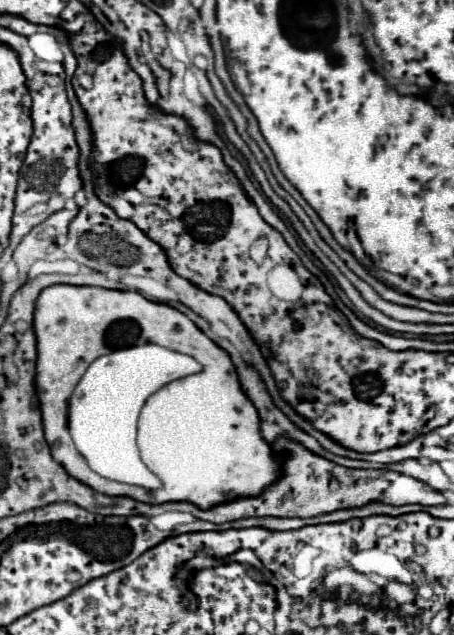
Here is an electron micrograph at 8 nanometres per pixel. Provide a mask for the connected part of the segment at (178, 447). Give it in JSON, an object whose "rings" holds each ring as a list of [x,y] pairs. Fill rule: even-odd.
{"rings":[[[50,285],[46,289],[40,291],[38,299],[36,299],[36,305],[34,305],[34,333],[36,333],[36,349],[38,349],[38,359],[36,359],[36,377],[34,377],[34,385],[36,385],[36,395],[38,395],[38,401],[40,401],[40,413],[42,413],[42,423],[44,423],[44,433],[46,433],[46,441],[50,445],[50,451],[52,451],[52,457],[54,461],[58,461],[66,473],[70,473],[74,479],[82,481],[84,485],[92,487],[94,491],[98,493],[104,493],[104,495],[124,495],[124,497],[132,497],[136,501],[142,501],[142,503],[166,503],[166,501],[188,501],[188,503],[194,503],[198,505],[200,509],[210,509],[218,503],[224,503],[224,501],[232,501],[234,497],[246,497],[246,495],[260,495],[268,485],[272,485],[278,477],[280,477],[280,463],[282,459],[278,455],[272,453],[270,445],[262,439],[260,435],[260,417],[254,409],[254,405],[250,403],[250,399],[242,393],[240,389],[240,383],[238,383],[238,375],[236,375],[236,369],[228,357],[228,353],[224,349],[220,349],[212,339],[208,339],[184,313],[172,309],[170,305],[164,305],[164,303],[154,303],[154,301],[148,301],[144,299],[140,293],[136,291],[112,291],[112,289],[102,289],[102,287],[74,287],[74,285]],[[144,343],[156,343],[156,345],[162,345],[166,349],[172,349],[172,351],[178,351],[178,353],[186,353],[190,357],[194,357],[200,365],[202,365],[202,371],[196,373],[196,375],[190,375],[190,377],[182,377],[178,381],[170,381],[166,383],[162,389],[158,389],[154,395],[148,397],[148,401],[144,403],[142,407],[142,413],[140,413],[140,419],[138,419],[138,434],[137,434],[137,445],[140,452],[140,457],[143,463],[154,472],[156,476],[162,481],[162,487],[160,489],[154,489],[154,491],[146,491],[146,489],[140,489],[136,485],[122,485],[118,481],[110,481],[110,479],[104,479],[100,477],[98,473],[94,473],[86,459],[76,451],[74,443],[72,443],[72,437],[68,433],[68,399],[74,391],[74,385],[78,385],[84,369],[90,365],[90,361],[98,359],[100,355],[106,355],[106,353],[112,353],[114,349],[124,349],[124,347],[132,347],[132,345],[144,345]]]}

